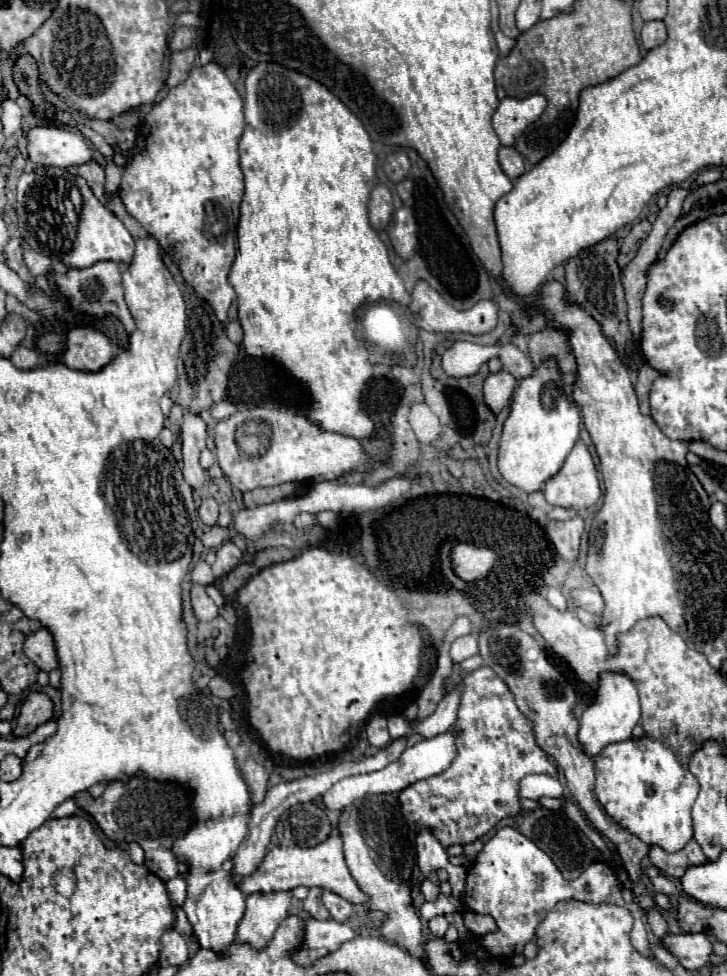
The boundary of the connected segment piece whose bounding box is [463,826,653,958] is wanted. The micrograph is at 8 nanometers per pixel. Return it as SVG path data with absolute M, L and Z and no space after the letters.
M511 826L501 828L479 852L475 866L467 874L463 902L471 912L489 914L497 922L497 930L487 932L483 936L485 946L481 946L481 948L493 958L509 958L509 956L519 954L523 950L523 946L529 940L533 940L535 928L545 918L545 914L559 900L569 900L569 898L583 900L583 902L609 902L609 904L629 908L629 912L635 918L631 942L639 954L653 958L653 952L651 952L649 940L647 940L647 932L645 932L645 924L643 924L641 908L635 902L627 904L621 898L621 886L609 864L595 862L575 882L567 882L561 876L561 872L557 870L557 866L553 864L553 860L543 850L539 850L529 838L525 838L521 832L517 832Z

